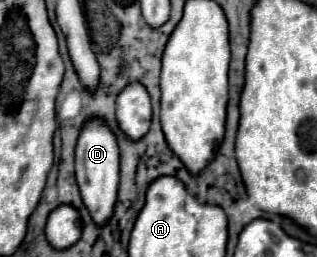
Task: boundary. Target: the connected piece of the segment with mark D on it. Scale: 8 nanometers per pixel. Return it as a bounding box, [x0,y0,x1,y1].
[76,116,120,226]

